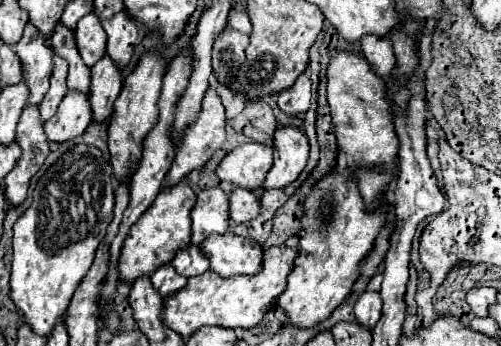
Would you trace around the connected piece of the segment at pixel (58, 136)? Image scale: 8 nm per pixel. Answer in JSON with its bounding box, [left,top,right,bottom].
[45,90,93,142]

